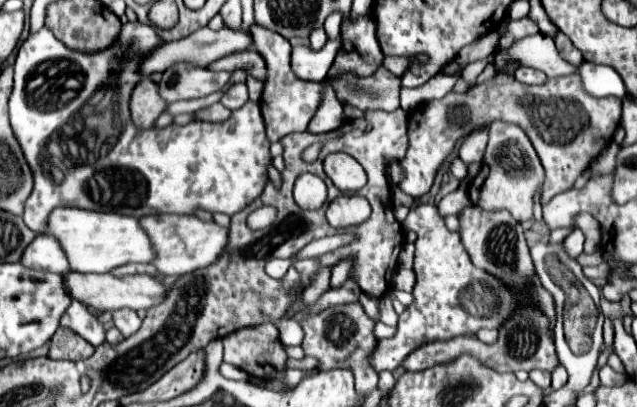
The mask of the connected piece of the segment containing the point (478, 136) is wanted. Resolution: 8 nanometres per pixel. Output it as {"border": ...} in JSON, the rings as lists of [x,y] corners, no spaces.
{"border":[[[480,129],[480,131],[474,131],[472,135],[468,135],[462,145],[460,145],[460,159],[464,161],[464,165],[468,167],[470,163],[478,163],[484,159],[484,149],[486,149],[486,143],[488,143],[488,129]]]}

